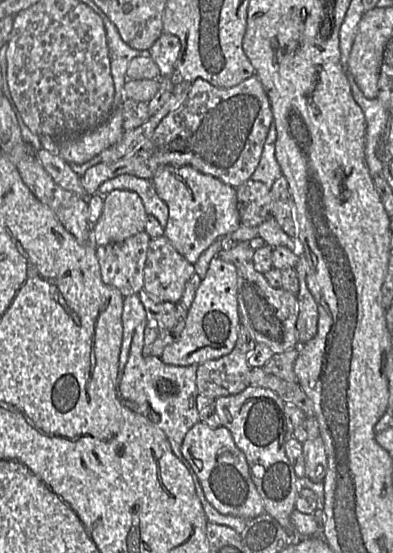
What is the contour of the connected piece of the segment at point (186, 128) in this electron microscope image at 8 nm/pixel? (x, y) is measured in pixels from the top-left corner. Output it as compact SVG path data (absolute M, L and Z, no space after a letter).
M256 75L231 88L218 88L196 79L185 100L161 120L142 148L117 161L87 169L81 176L81 185L90 197L104 182L120 175L151 180L162 166L190 166L237 188L256 170L273 122L270 100Z

